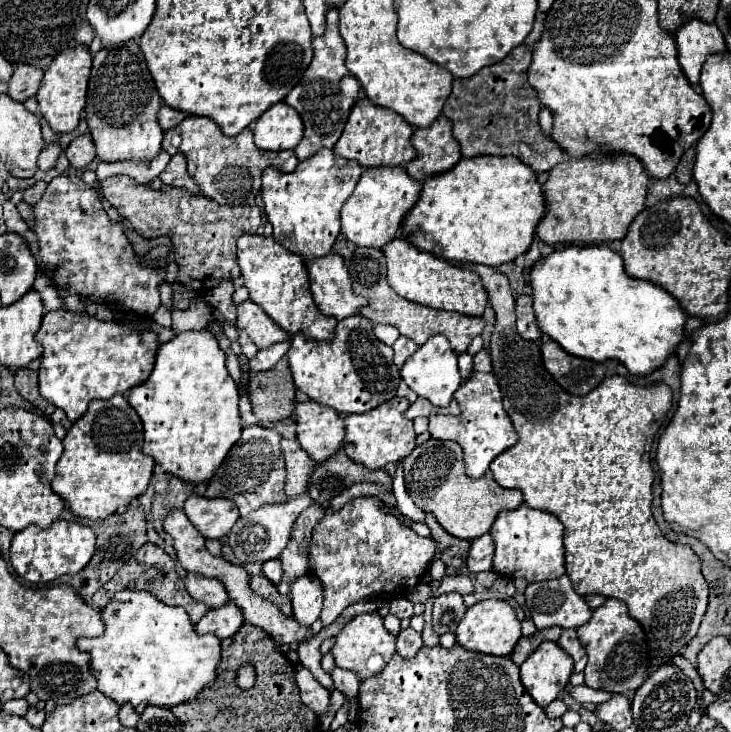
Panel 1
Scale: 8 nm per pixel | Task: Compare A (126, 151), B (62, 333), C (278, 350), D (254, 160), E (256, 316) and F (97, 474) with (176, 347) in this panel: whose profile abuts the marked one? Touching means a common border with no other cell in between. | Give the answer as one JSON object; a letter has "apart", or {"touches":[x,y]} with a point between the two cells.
{"A":"apart","B":{"touches":[150,372]},"C":"apart","D":"apart","E":"apart","F":{"touches":[142,429]}}

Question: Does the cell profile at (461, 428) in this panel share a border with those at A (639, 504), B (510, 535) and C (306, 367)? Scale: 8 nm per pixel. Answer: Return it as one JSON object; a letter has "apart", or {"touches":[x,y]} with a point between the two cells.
{"A":{"touches":[510,419]},"B":"apart","C":"apart"}

